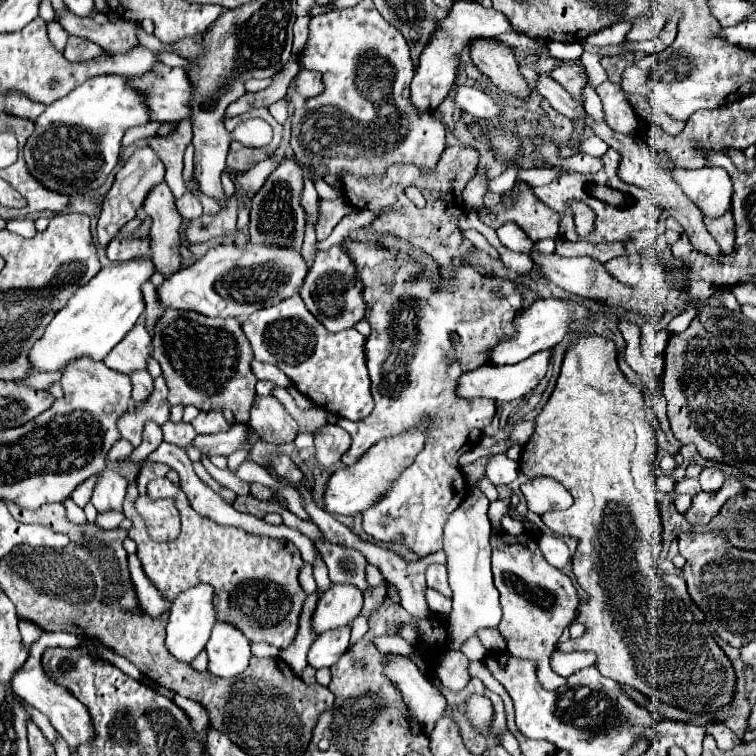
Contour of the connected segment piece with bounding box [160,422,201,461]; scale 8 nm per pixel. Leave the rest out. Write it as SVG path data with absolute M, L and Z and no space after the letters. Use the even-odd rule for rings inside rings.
M166 422L160 428L162 428L162 434L164 434L166 442L182 446L191 461L201 460L200 450L192 444L197 435L194 428L192 428L192 424L186 424L186 422L178 422L178 424Z

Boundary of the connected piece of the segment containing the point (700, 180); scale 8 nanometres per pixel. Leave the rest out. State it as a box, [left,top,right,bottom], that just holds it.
[656,152,732,218]

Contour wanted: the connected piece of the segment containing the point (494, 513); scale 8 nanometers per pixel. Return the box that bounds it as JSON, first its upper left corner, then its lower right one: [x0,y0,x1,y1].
[488,502,508,532]

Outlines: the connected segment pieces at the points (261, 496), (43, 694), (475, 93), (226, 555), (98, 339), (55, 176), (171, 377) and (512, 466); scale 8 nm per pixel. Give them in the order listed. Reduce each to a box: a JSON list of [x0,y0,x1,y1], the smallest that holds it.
[[250,483,273,501],[12,631,94,748],[454,86,500,118],[124,478,306,650],[30,258,154,372],[24,76,150,194],[152,308,258,422],[484,454,518,486]]

